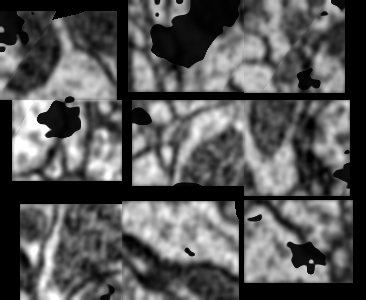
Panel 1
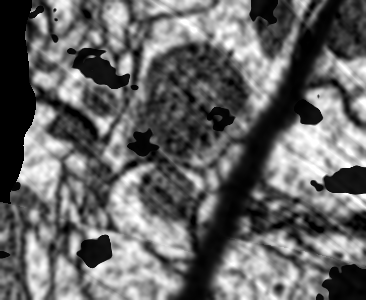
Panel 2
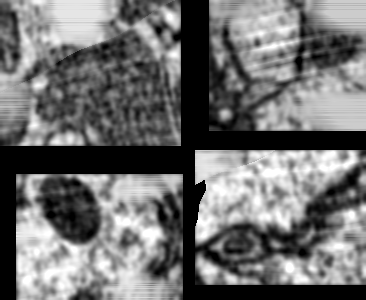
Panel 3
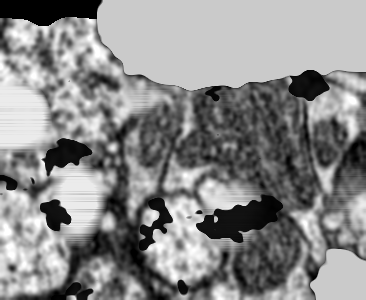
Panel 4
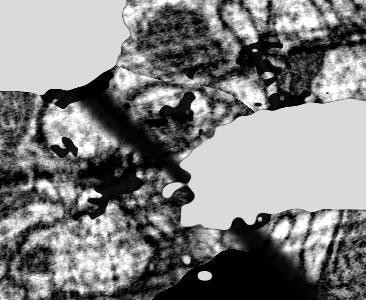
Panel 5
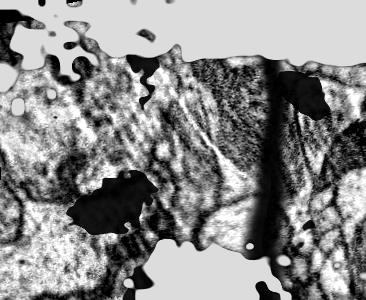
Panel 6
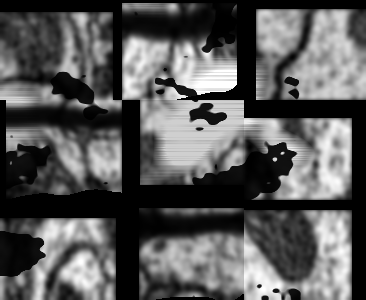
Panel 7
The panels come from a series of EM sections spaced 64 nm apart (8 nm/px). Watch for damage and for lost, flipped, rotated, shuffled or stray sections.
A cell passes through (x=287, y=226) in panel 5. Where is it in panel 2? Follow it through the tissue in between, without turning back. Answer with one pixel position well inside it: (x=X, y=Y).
(x=74, y=245)

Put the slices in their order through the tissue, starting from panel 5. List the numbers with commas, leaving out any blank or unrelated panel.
5, 7, 2, 1, 3, 6, 4

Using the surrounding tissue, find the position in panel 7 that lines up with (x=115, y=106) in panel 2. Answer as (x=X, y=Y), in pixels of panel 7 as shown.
(x=94, y=35)

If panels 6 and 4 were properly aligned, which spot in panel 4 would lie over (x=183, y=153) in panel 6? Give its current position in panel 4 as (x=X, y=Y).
(x=137, y=149)

